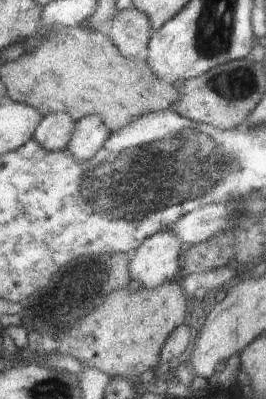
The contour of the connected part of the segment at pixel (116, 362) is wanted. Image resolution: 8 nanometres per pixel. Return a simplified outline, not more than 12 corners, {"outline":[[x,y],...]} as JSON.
{"outline":[[179,281],[115,288],[58,352],[110,378],[161,370]]}

